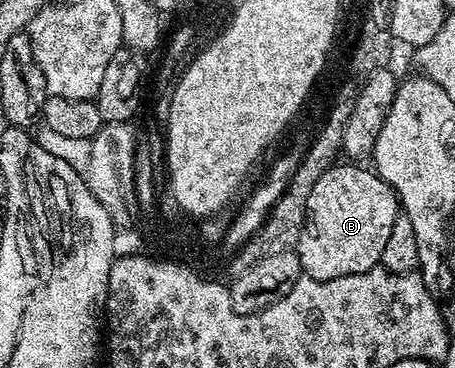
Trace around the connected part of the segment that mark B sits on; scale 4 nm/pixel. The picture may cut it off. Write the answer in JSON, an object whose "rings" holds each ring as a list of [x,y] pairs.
{"rings":[[[335,164],[330,167],[330,170],[324,172],[320,180],[316,182],[316,186],[312,188],[311,196],[307,198],[307,208],[305,216],[305,226],[302,229],[302,234],[299,236],[297,252],[302,266],[302,272],[305,277],[315,278],[321,282],[327,282],[328,280],[336,280],[340,276],[352,276],[353,274],[363,274],[369,270],[375,269],[379,265],[381,256],[383,255],[384,244],[388,242],[388,236],[391,235],[392,226],[396,221],[398,214],[400,213],[400,203],[398,195],[394,193],[394,189],[390,187],[385,180],[378,177],[377,173],[373,169],[367,168],[362,164],[346,164],[350,166],[341,166],[341,164]]]}

